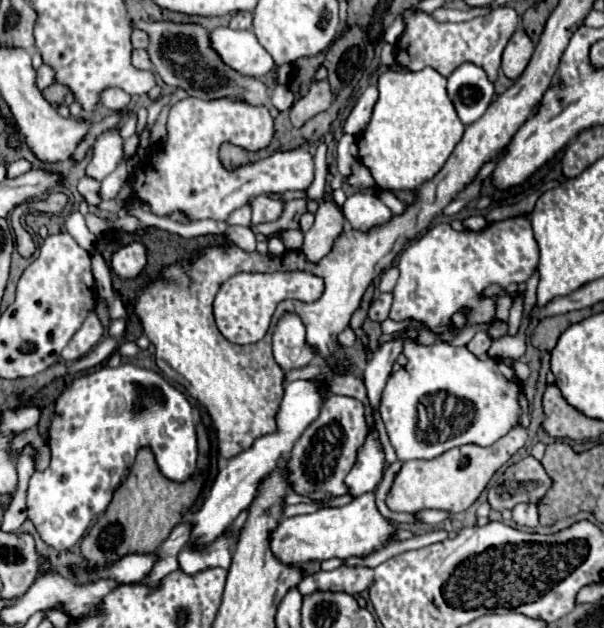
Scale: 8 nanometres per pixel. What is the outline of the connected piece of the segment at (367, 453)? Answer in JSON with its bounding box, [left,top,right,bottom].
[344,428,386,496]

